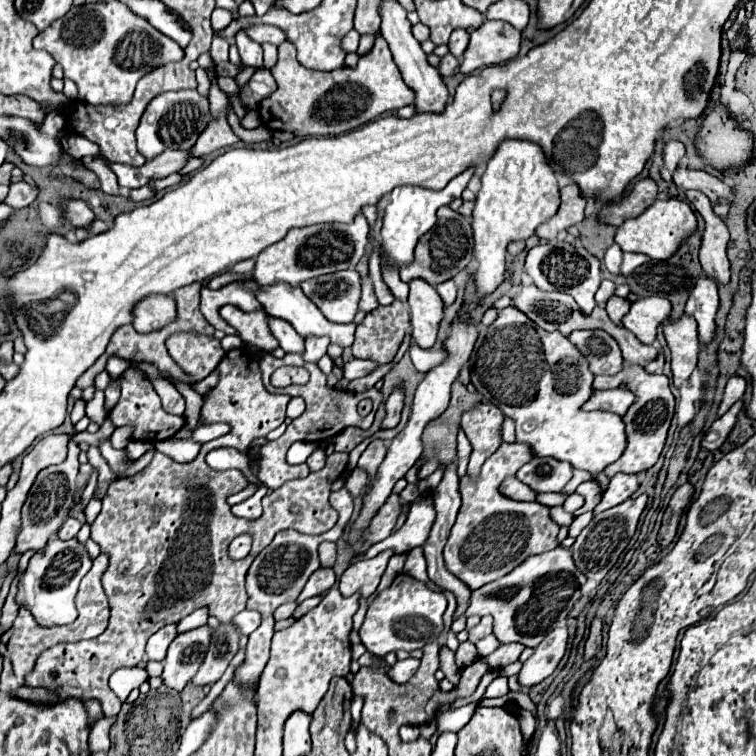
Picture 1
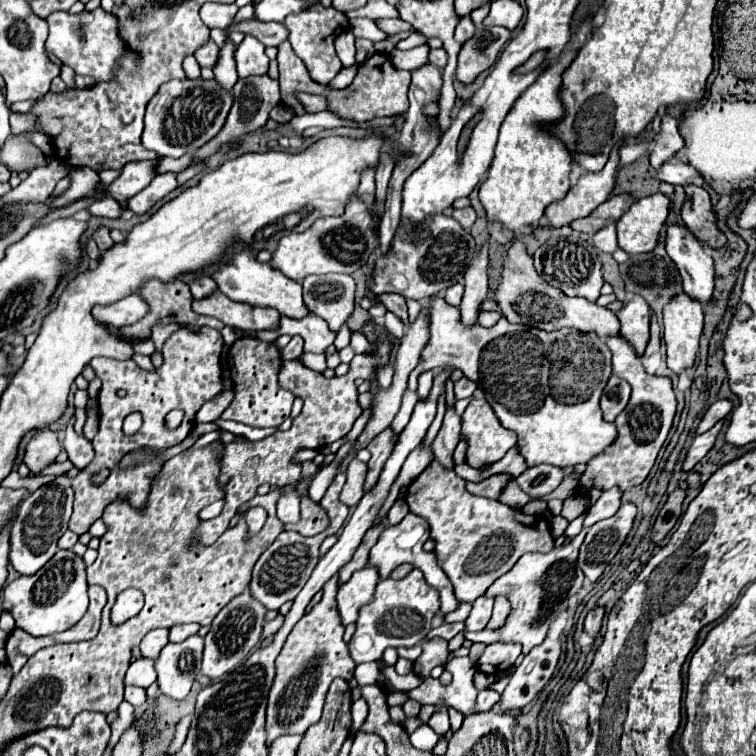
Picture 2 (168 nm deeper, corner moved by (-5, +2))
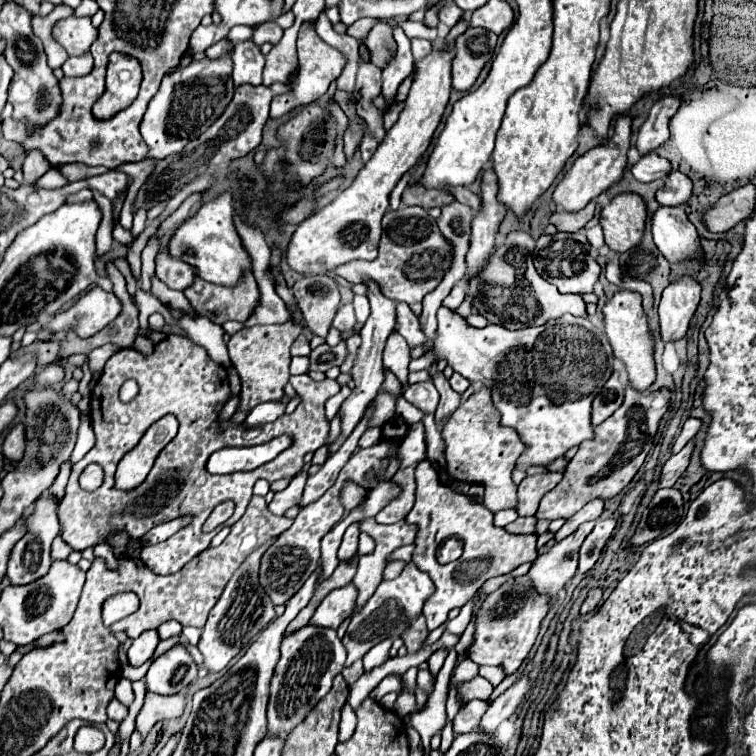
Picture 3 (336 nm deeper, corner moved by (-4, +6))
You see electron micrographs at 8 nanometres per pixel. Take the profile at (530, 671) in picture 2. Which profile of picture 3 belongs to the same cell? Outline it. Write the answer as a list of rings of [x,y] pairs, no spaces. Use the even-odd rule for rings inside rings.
[[[524,675],[518,683],[514,683],[510,689],[506,689],[506,691],[488,707],[488,711],[484,713],[484,717],[482,717],[482,721],[478,723],[476,729],[482,729],[482,731],[486,731],[486,733],[494,733],[496,727],[498,727],[504,719],[508,719],[508,717],[514,715],[514,711],[518,709],[520,701],[524,699],[528,687],[530,687],[530,681],[528,681],[528,675]]]

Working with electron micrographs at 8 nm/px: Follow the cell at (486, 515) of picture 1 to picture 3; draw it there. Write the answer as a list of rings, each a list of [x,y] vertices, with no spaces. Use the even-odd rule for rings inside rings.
[[[420,461],[416,467],[416,503],[406,515],[406,523],[418,527],[412,563],[420,571],[428,573],[436,585],[436,591],[422,609],[426,627],[430,631],[440,627],[448,619],[448,611],[454,607],[462,607],[488,579],[506,575],[518,565],[534,561],[538,557],[536,535],[510,535],[504,529],[494,527],[492,513],[482,503],[476,503],[470,497],[440,485],[438,473],[430,467],[430,461]],[[448,537],[462,539],[464,553],[454,563],[440,565],[436,561],[436,549]]]

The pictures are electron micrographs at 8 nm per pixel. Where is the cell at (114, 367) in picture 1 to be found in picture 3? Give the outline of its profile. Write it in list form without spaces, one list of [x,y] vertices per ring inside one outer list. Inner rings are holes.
[[[134,379],[127,380],[119,392],[120,400],[123,402],[131,401],[138,394],[138,385]]]

